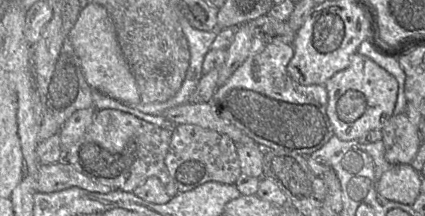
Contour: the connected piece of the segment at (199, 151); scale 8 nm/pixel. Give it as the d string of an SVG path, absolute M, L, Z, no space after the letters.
M181 124L172 131L165 164L178 192L182 193L209 181L235 184L241 174L237 155L237 145L227 135L194 124Z

